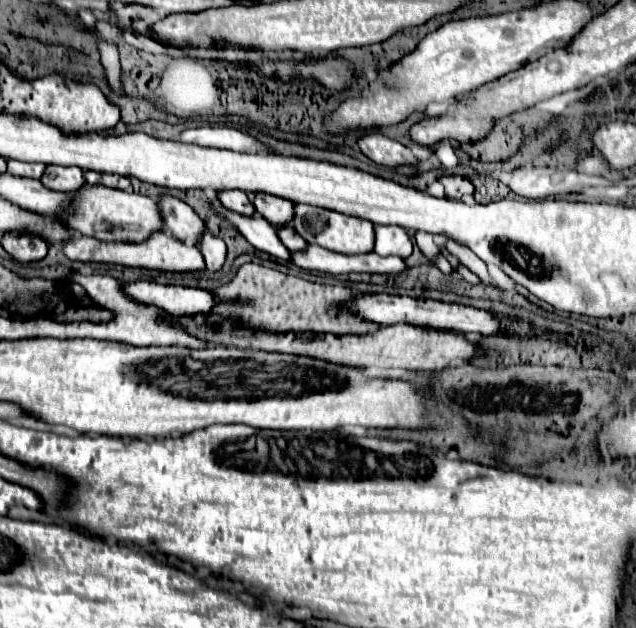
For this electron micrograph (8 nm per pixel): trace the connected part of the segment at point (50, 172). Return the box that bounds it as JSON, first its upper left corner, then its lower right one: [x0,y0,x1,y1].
[42,166,84,192]

